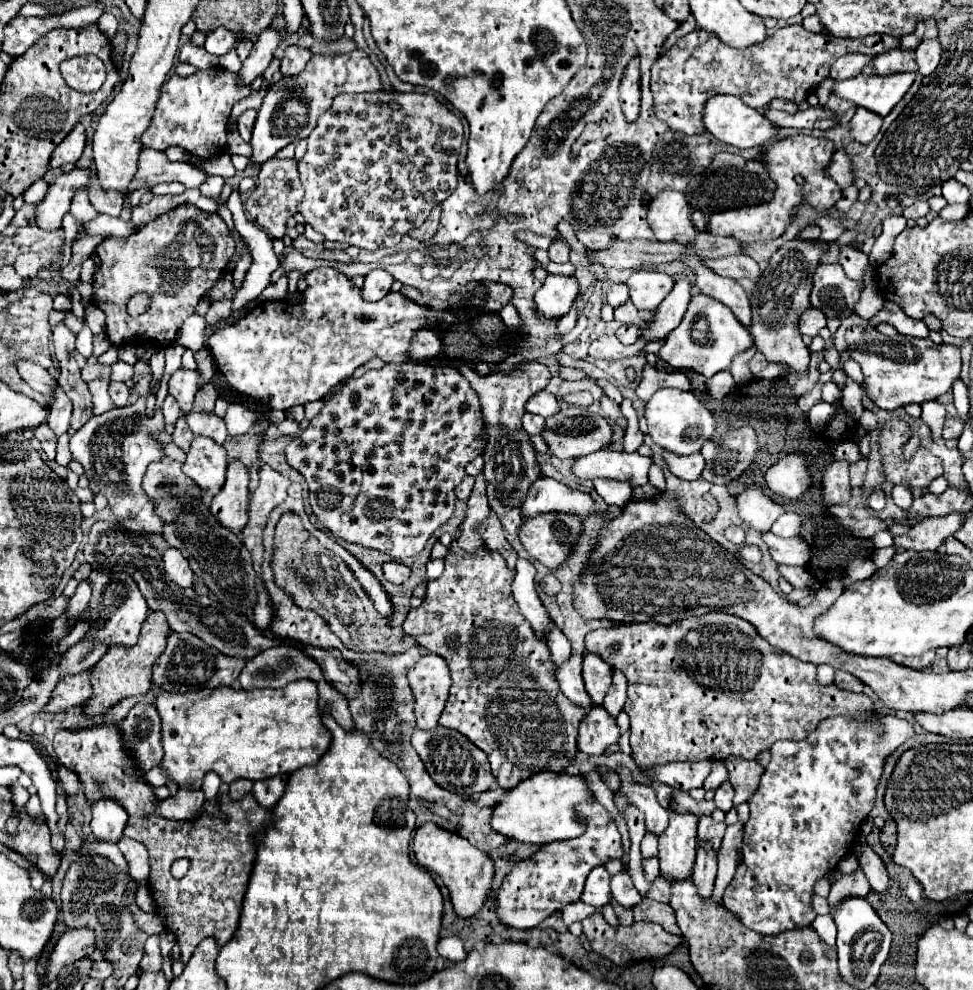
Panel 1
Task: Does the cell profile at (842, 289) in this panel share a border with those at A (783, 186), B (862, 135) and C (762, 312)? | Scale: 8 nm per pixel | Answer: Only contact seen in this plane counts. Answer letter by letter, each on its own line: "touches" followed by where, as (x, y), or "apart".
A: apart
B: apart
C: touches (812, 284)

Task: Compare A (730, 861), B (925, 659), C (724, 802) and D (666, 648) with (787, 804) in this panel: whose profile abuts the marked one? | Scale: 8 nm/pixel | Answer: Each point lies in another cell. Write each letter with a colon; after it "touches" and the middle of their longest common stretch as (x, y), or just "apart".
A: touches (736, 866)
B: apart
C: apart
D: touches (818, 726)

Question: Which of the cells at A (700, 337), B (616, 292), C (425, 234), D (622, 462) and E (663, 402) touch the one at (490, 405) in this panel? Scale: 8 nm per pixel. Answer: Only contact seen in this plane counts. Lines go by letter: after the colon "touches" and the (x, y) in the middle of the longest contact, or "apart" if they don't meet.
A: apart
B: apart
C: apart
D: apart
E: apart

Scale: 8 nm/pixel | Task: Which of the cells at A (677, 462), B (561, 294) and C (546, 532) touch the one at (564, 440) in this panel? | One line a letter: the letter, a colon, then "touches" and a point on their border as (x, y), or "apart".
A: apart
B: apart
C: apart

